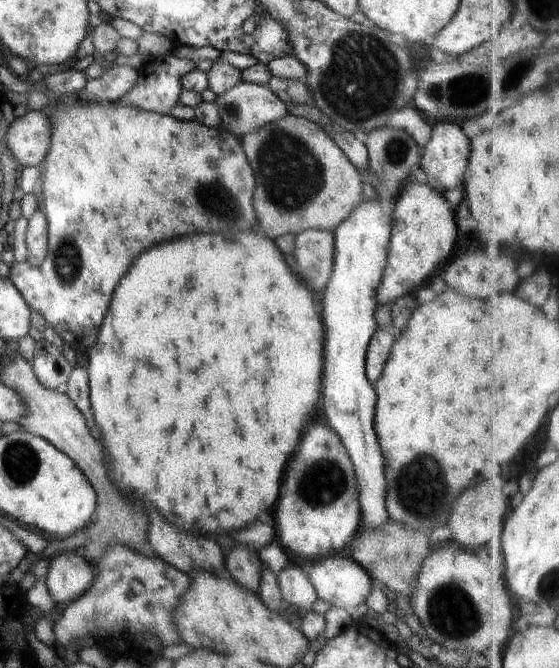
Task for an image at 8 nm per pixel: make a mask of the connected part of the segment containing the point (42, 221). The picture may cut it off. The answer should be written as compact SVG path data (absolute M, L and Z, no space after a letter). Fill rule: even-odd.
M36 209L29 218L25 239L29 252L25 267L40 266L48 253L48 222L41 209Z

